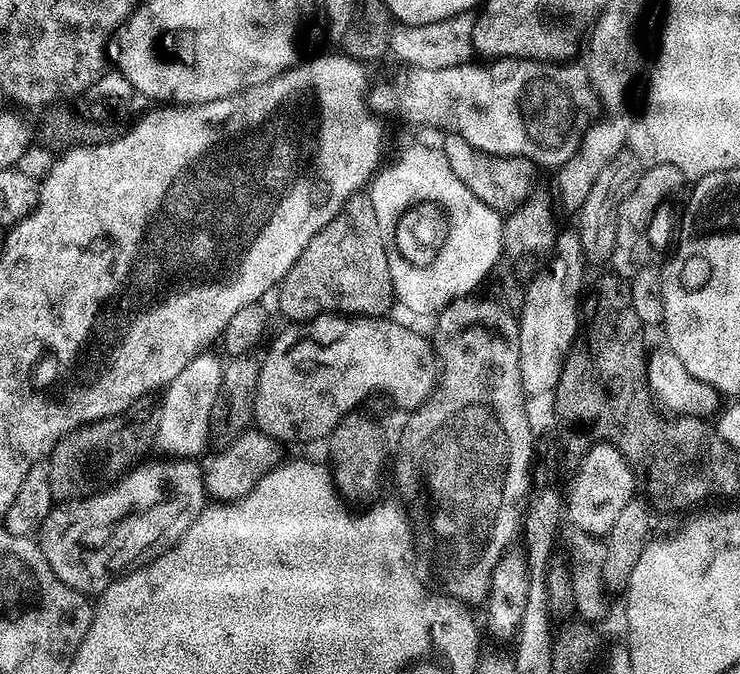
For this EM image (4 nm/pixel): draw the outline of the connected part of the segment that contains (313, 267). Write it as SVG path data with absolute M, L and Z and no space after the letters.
M367 191L355 192L342 206L342 210L325 228L318 230L314 238L302 250L298 262L290 266L284 279L275 293L280 303L280 312L288 322L312 320L321 314L343 314L345 316L379 316L387 317L394 305L392 279L388 265L388 251L384 248L384 239L380 233L376 211L372 205L372 197Z

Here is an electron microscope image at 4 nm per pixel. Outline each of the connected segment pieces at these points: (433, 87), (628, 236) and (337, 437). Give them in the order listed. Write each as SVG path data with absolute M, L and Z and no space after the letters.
M499 57L491 61L490 66L478 66L467 62L452 67L428 69L422 66L400 64L384 82L378 83L370 92L370 102L375 113L390 114L414 126L440 128L442 132L460 135L476 149L494 156L527 156L534 152L534 146L526 142L528 138L518 136L518 112L516 98L520 96L522 82L528 78L528 60L512 57Z
M659 162L645 167L638 178L638 186L630 190L630 194L618 206L618 218L616 219L616 245L612 251L610 268L615 275L625 278L636 278L640 271L652 260L652 248L648 245L648 227L656 216L656 211L664 204L664 199L671 192L676 192L686 184L686 177L678 166L670 166Z
M361 414L343 416L334 426L334 430L326 438L330 463L330 475L335 491L341 497L345 496L353 506L364 506L376 496L380 488L380 475L385 475L386 460L384 464L384 436L380 433L378 425L367 420Z

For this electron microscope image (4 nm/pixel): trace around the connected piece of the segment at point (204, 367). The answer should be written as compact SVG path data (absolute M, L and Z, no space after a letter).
M195 356L186 367L168 383L158 400L158 411L154 416L154 444L168 458L196 458L213 435L211 430L211 408L218 398L222 386L224 364L216 356Z

